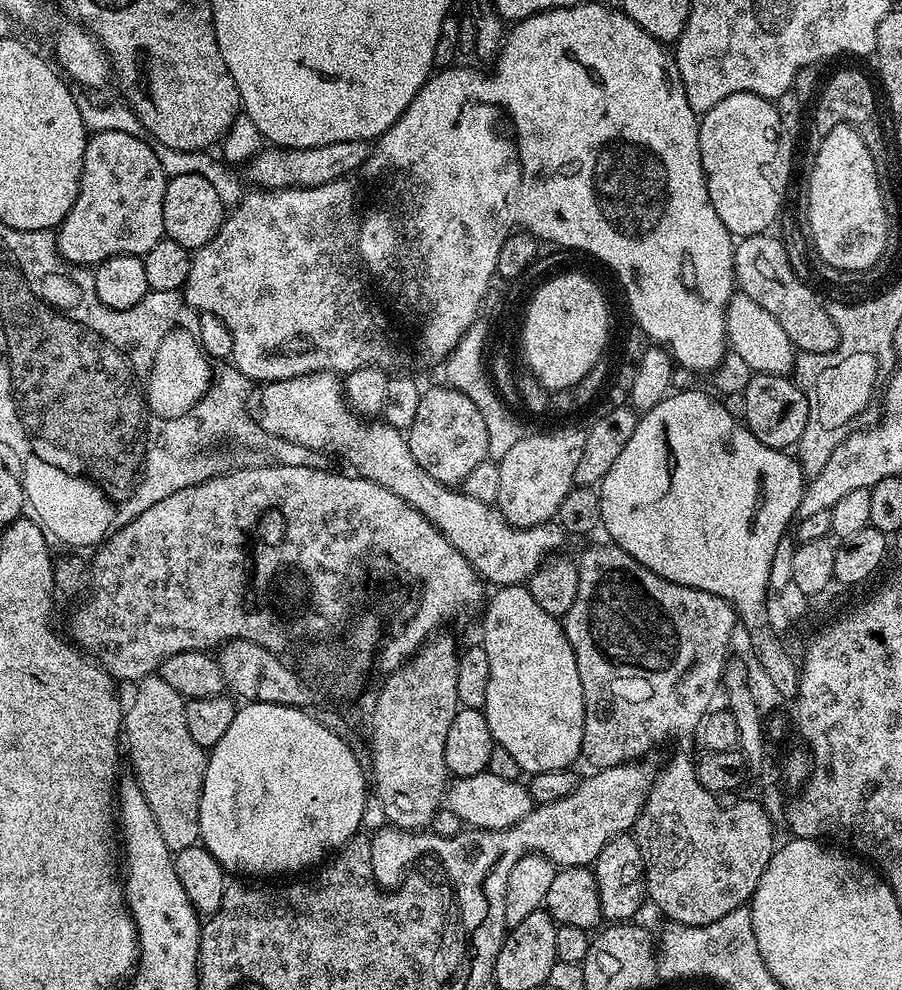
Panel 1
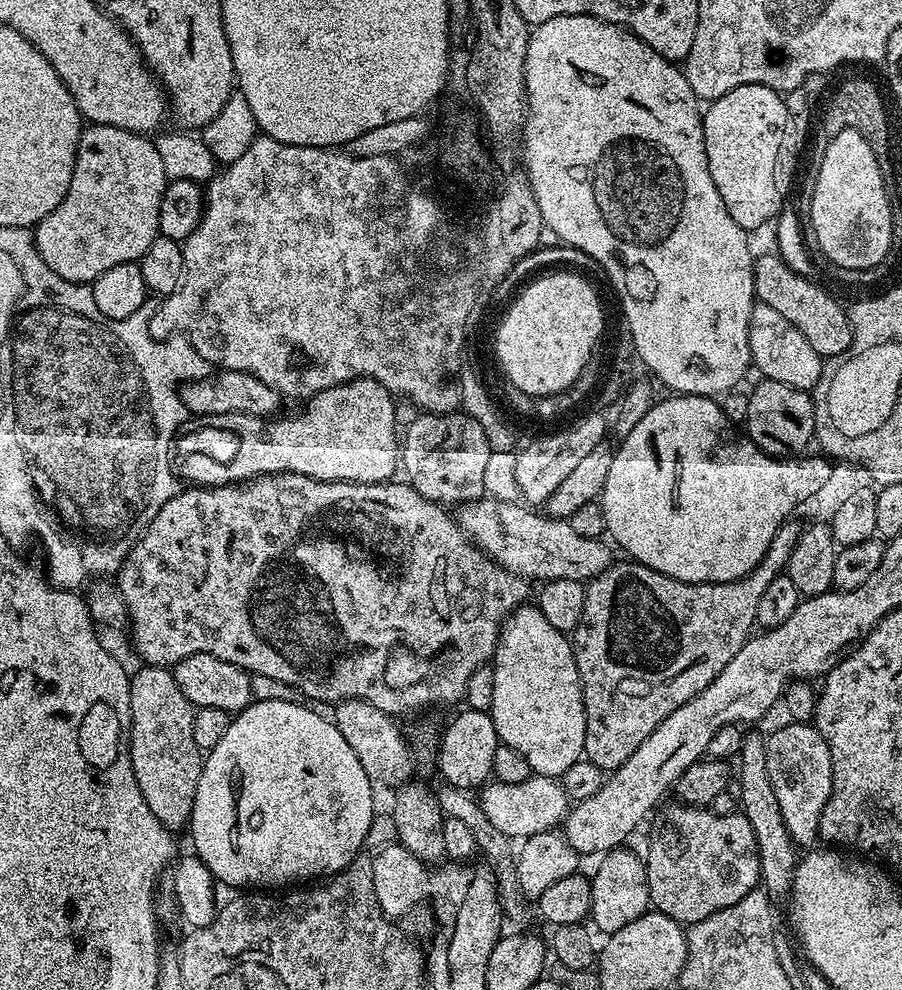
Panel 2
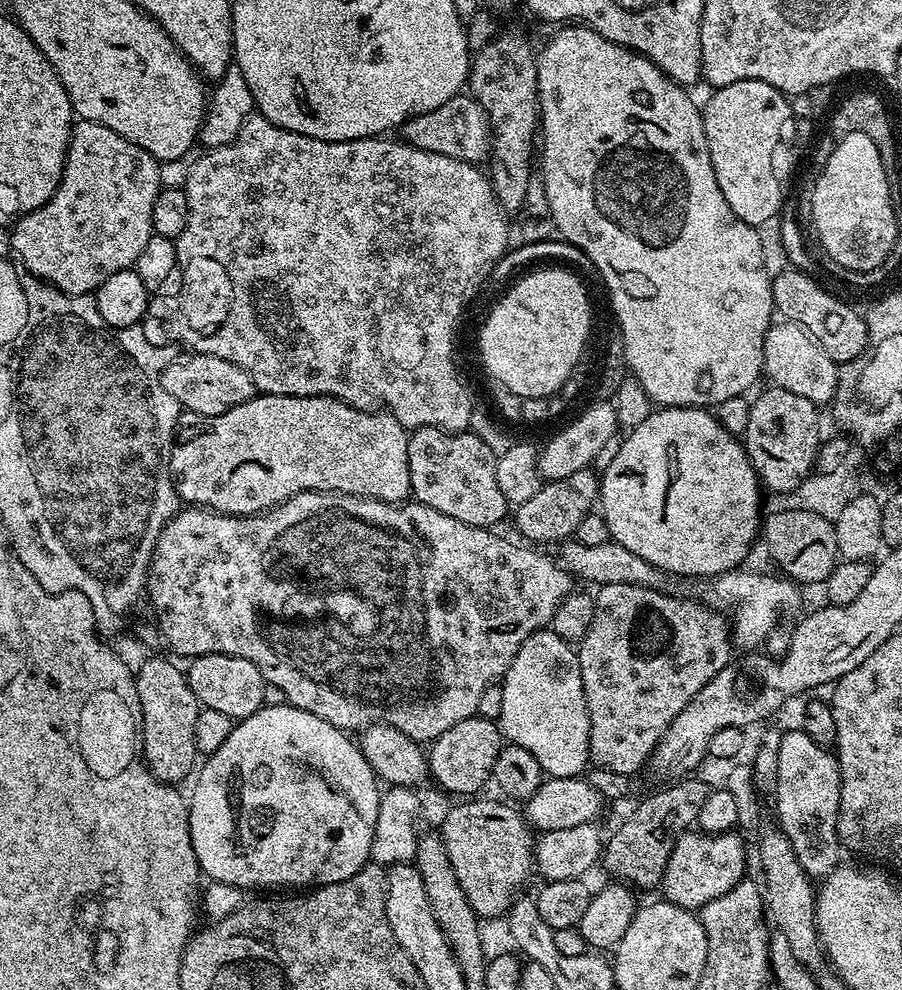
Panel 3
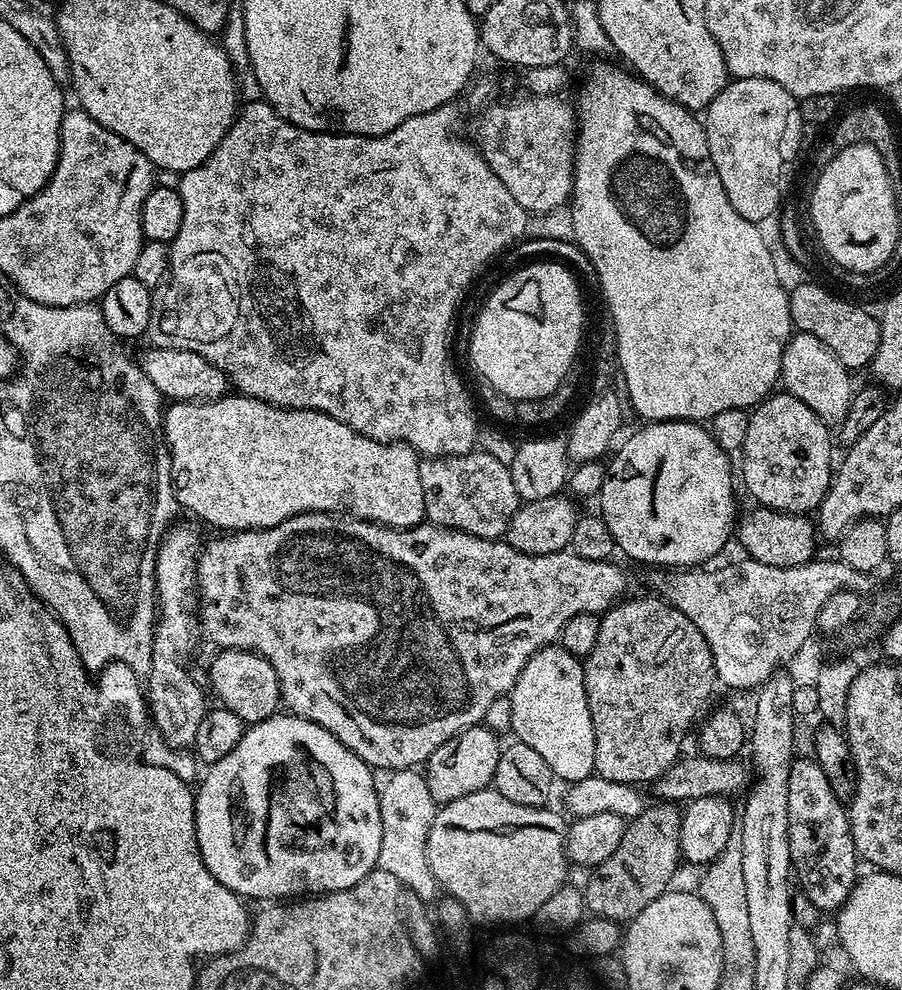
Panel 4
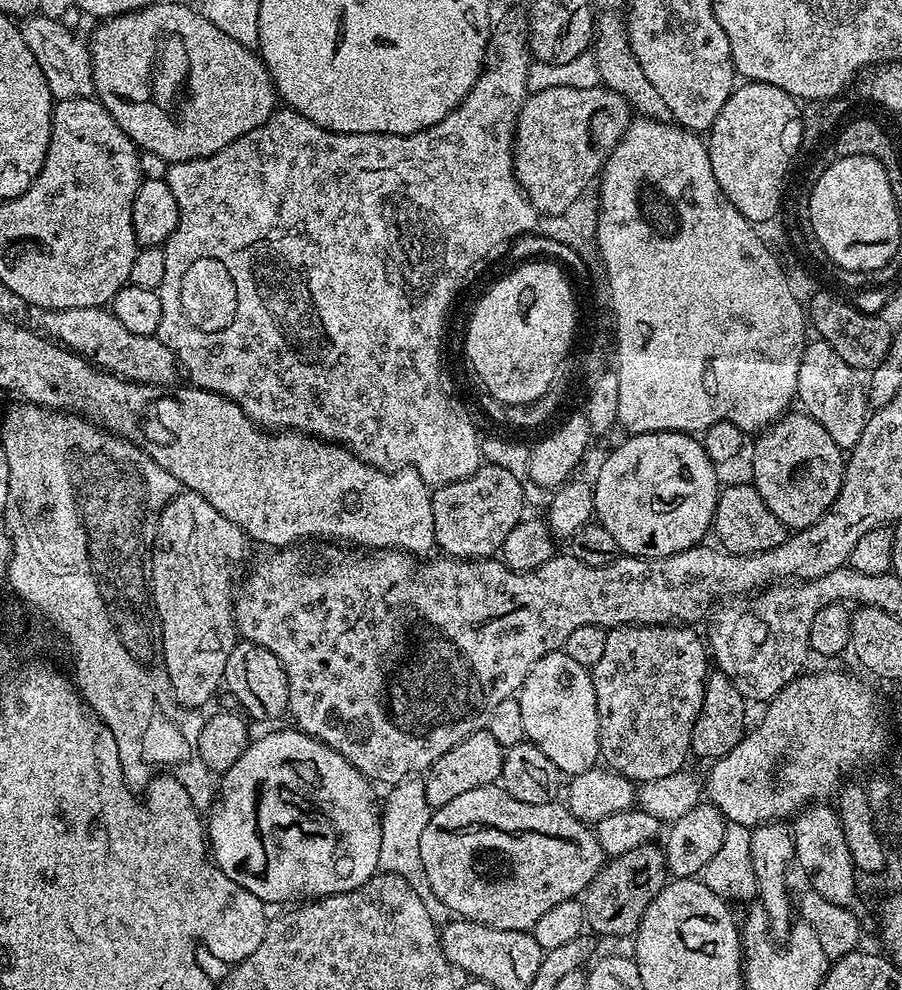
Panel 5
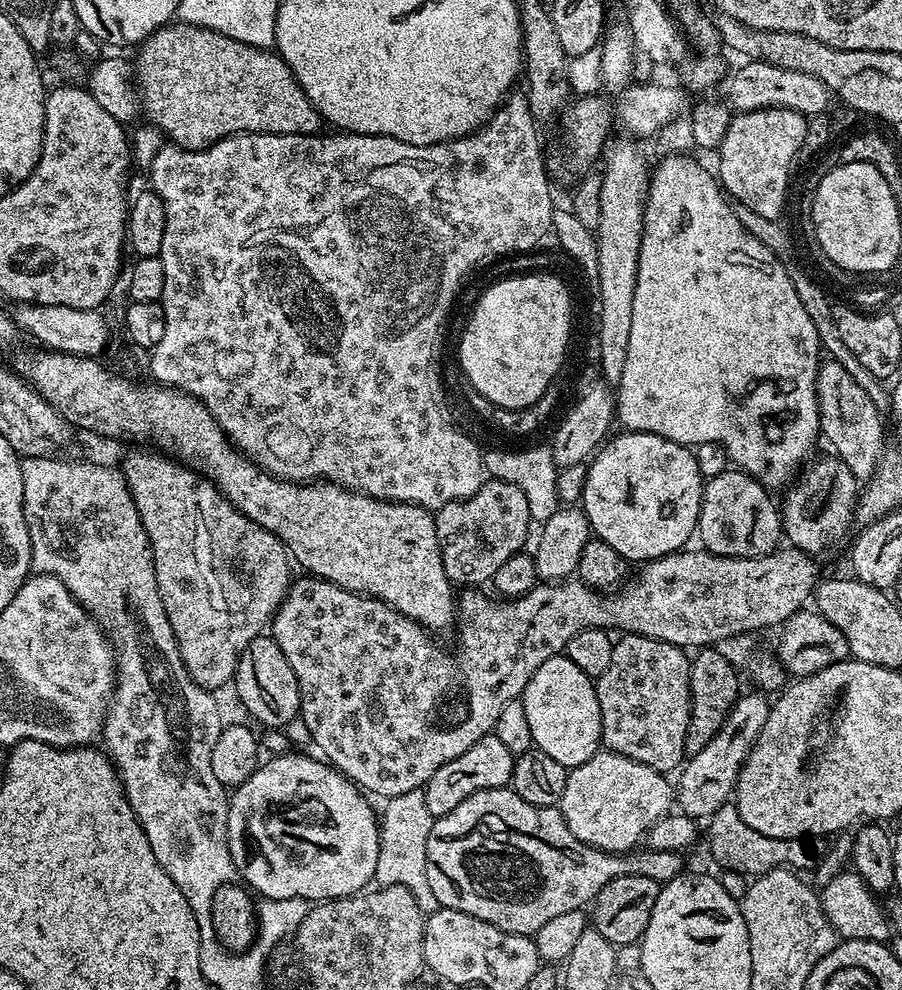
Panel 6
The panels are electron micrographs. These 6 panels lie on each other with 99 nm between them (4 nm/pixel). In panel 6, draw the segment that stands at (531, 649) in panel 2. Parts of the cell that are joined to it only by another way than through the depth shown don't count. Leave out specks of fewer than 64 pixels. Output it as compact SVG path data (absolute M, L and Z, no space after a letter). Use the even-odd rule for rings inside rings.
M561 654L542 662L542 666L534 670L530 682L526 682L522 699L526 706L526 719L530 721L533 745L550 758L554 758L554 762L571 770L589 760L595 752L601 751L600 707L596 697L596 685L593 677L582 674L582 670L578 670L578 666L570 662L567 654Z

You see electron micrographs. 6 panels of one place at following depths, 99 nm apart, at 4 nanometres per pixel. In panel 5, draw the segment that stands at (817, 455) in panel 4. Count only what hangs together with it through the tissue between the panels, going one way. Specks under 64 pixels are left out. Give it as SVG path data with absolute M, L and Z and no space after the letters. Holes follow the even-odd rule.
M803 410L795 411L789 411L773 420L755 437L757 440L752 448L752 477L750 477L750 483L758 490L762 502L770 506L774 518L781 520L789 530L809 528L814 522L818 522L818 518L822 518L822 514L826 514L834 498L838 498L838 490L842 490L846 463L845 453L834 442L834 438L830 438L830 434L826 434L826 430L818 426L816 419Z

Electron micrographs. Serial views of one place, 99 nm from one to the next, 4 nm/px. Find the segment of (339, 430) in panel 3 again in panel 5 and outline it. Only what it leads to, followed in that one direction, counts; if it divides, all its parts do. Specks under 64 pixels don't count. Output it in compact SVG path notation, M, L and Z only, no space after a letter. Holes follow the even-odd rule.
M166 386L162 392L152 392L152 424L148 424L147 438L152 436L152 448L149 450L148 456L154 462L158 462L158 466L162 466L162 470L166 470L170 474L174 474L174 478L180 483L187 491L196 492L202 498L206 498L206 502L210 502L210 506L214 506L214 510L218 510L218 514L222 514L222 518L230 518L230 522L234 522L234 526L238 526L244 535L248 537L249 541L255 542L256 540L260 544L269 544L267 547L269 549L275 550L277 548L284 548L290 544L295 544L297 542L303 541L305 538L320 538L316 536L333 536L333 541L344 542L340 540L353 540L353 545L365 546L367 549L374 548L395 548L397 550L403 550L408 554L416 554L412 552L428 552L433 551L436 535L434 534L434 510L432 509L432 492L430 491L430 485L426 483L424 479L420 477L420 472L416 468L411 466L400 466L395 470L381 470L379 467L368 464L364 460L360 460L359 457L355 456L353 452L349 452L347 447L341 446L335 442L329 442L326 440L321 440L311 434L305 434L295 430L265 430L261 425L255 424L254 421L247 416L244 411L238 407L233 400L227 400L225 396L219 396L217 392L208 392L204 388L195 387L191 392L178 392L174 386Z

